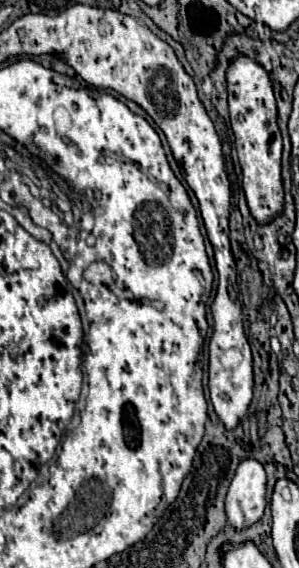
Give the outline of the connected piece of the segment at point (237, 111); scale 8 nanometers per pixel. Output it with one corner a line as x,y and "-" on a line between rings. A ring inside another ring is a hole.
237,58
227,68
228,108
235,150
243,170
243,190
251,214
259,224
271,222
283,208
281,184
281,132
277,128
277,106
267,72
251,58

